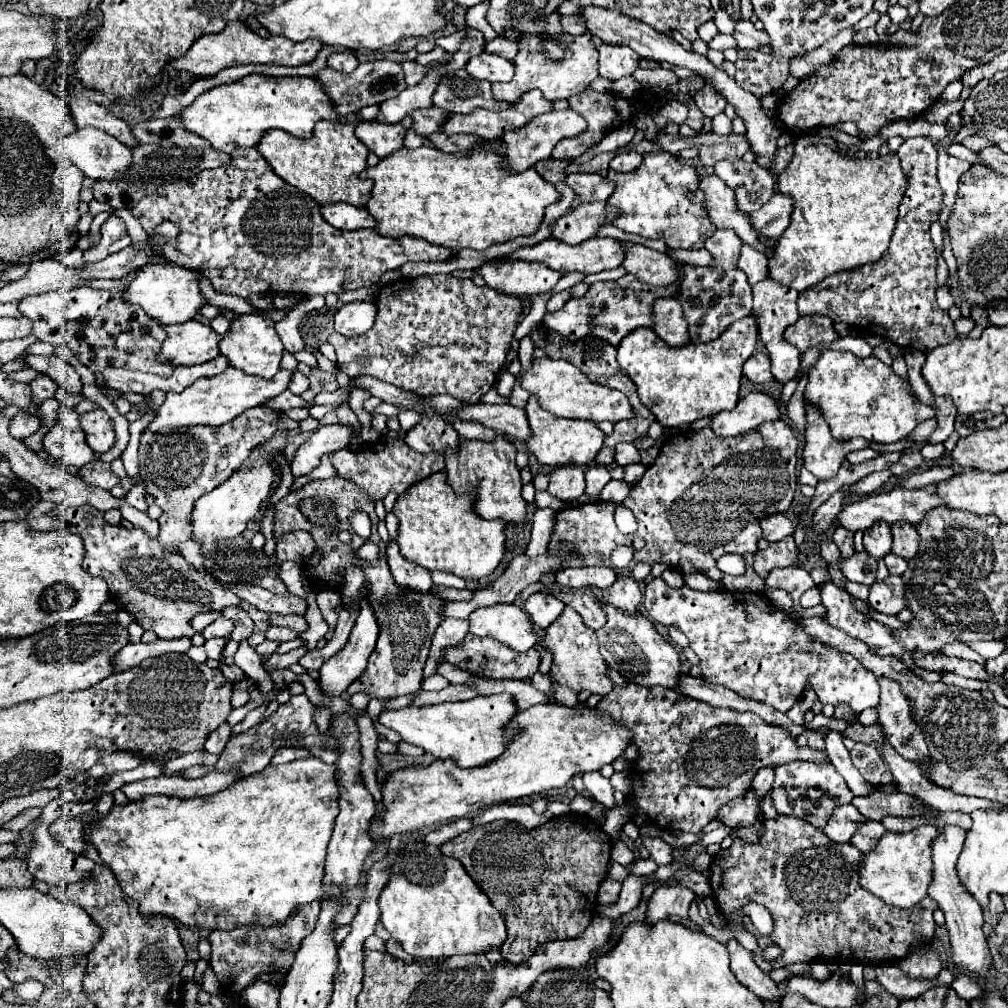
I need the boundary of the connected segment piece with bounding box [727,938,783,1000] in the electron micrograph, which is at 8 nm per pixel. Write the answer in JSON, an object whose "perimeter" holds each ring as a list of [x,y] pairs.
{"perimeter":[[[735,938],[727,942],[727,950],[731,954],[731,972],[745,984],[751,992],[755,992],[763,1000],[781,1000],[783,992],[781,988],[769,978],[767,972],[763,972],[753,962],[753,952],[745,950]]]}

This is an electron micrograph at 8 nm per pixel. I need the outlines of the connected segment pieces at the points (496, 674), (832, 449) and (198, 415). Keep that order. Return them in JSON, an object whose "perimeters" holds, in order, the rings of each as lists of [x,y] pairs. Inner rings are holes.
{"perimeters":[[[[467,634],[467,638],[459,646],[449,648],[445,652],[445,660],[461,670],[467,670],[469,674],[495,678],[495,680],[503,680],[503,678],[523,680],[523,678],[531,678],[539,670],[539,654],[533,648],[529,652],[513,652],[513,648],[509,648],[507,644],[501,644],[493,638],[477,638],[473,634]]],[[[807,408],[807,444],[803,448],[805,468],[817,476],[817,480],[831,480],[837,476],[845,456],[849,452],[867,448],[869,440],[837,442],[823,416],[815,408]]],[[[227,368],[225,372],[221,372],[217,376],[197,380],[193,386],[185,388],[181,394],[167,392],[163,404],[155,410],[153,422],[145,430],[163,432],[163,430],[171,430],[171,428],[197,426],[197,424],[205,424],[205,426],[227,424],[241,412],[255,408],[259,404],[265,404],[267,400],[271,400],[277,394],[281,394],[283,390],[287,390],[289,378],[291,378],[291,372],[287,372],[287,370],[279,370],[277,376],[273,376],[271,380],[265,380],[261,376],[249,376],[237,368]]]]}

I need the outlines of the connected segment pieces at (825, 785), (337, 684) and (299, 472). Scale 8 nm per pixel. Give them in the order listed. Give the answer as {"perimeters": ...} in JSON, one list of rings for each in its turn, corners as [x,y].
{"perimeters":[[[[797,762],[797,764],[785,764],[781,768],[775,768],[775,782],[771,792],[779,814],[793,814],[805,818],[817,828],[825,826],[825,820],[831,816],[833,808],[841,804],[849,804],[853,800],[853,792],[847,788],[845,780],[841,780],[841,774],[829,762],[825,764]]],[[[367,600],[361,604],[361,612],[359,612],[359,618],[351,630],[351,636],[345,644],[345,648],[341,652],[337,652],[333,658],[329,658],[321,668],[319,668],[319,688],[321,688],[321,694],[327,696],[327,698],[337,698],[341,694],[345,694],[345,690],[349,688],[349,684],[361,676],[365,672],[365,666],[367,666],[367,660],[369,660],[369,654],[373,652],[375,648],[375,642],[377,642],[377,634],[379,634],[379,628],[377,628],[377,622],[375,622],[375,616],[373,616],[373,610],[367,606]]],[[[341,424],[321,426],[319,430],[315,430],[311,438],[305,444],[301,444],[293,456],[293,462],[291,462],[293,478],[311,474],[319,466],[325,454],[345,448],[349,444],[349,438],[351,438],[351,430]]]]}

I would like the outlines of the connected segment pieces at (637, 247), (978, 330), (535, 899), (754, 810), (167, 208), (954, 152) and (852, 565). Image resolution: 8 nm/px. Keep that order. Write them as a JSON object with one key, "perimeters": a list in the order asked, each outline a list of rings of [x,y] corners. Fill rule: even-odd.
{"perimeters":[[[[617,240],[617,242],[625,250],[623,268],[635,274],[641,282],[649,286],[669,286],[679,280],[675,262],[663,252],[657,252],[631,240]]],[[[980,306],[971,307],[971,316],[975,319],[975,327],[967,336],[976,339],[981,336],[983,330],[989,325],[989,321],[986,310],[982,309]]],[[[565,814],[551,818],[547,824],[527,830],[515,822],[491,822],[485,826],[475,826],[467,830],[465,834],[459,834],[457,838],[441,844],[441,852],[445,856],[451,856],[459,860],[467,874],[475,880],[475,884],[489,896],[491,904],[497,906],[497,910],[505,916],[507,924],[507,940],[501,946],[501,956],[507,962],[521,964],[529,956],[533,956],[533,948],[537,944],[543,944],[545,940],[567,940],[577,938],[593,920],[593,912],[597,906],[597,888],[601,880],[607,876],[607,864],[611,854],[611,838],[601,830],[599,824],[593,822],[589,816],[581,814]],[[543,874],[555,874],[555,878],[549,878],[549,882],[543,882]]],[[[751,788],[749,794],[745,794],[741,800],[731,800],[729,804],[725,804],[719,810],[717,818],[729,828],[755,824],[759,818],[759,798],[755,796],[755,790]]],[[[237,148],[237,152],[231,152],[229,164],[199,172],[197,176],[191,176],[187,180],[179,180],[159,188],[155,194],[145,196],[133,208],[133,216],[141,222],[151,240],[161,242],[161,252],[167,262],[199,270],[211,278],[211,284],[217,292],[241,298],[247,298],[249,294],[269,292],[283,292],[293,296],[325,296],[329,292],[341,294],[345,290],[373,286],[379,282],[381,274],[385,274],[387,270],[395,270],[405,262],[447,260],[453,254],[453,250],[445,246],[435,246],[413,236],[385,238],[379,236],[375,230],[349,232],[333,228],[323,220],[317,202],[305,192],[299,192],[297,188],[283,182],[255,148]],[[167,220],[181,228],[177,240],[161,240],[161,236],[157,236],[155,228]]],[[[960,143],[951,144],[949,146],[948,153],[956,158],[969,162],[971,165],[981,164],[985,166],[985,162],[981,162],[975,152],[964,147]]],[[[859,552],[849,560],[841,560],[839,566],[849,582],[857,582],[865,586],[871,586],[875,582],[877,560],[873,560],[873,556],[869,556],[867,552]]]]}

